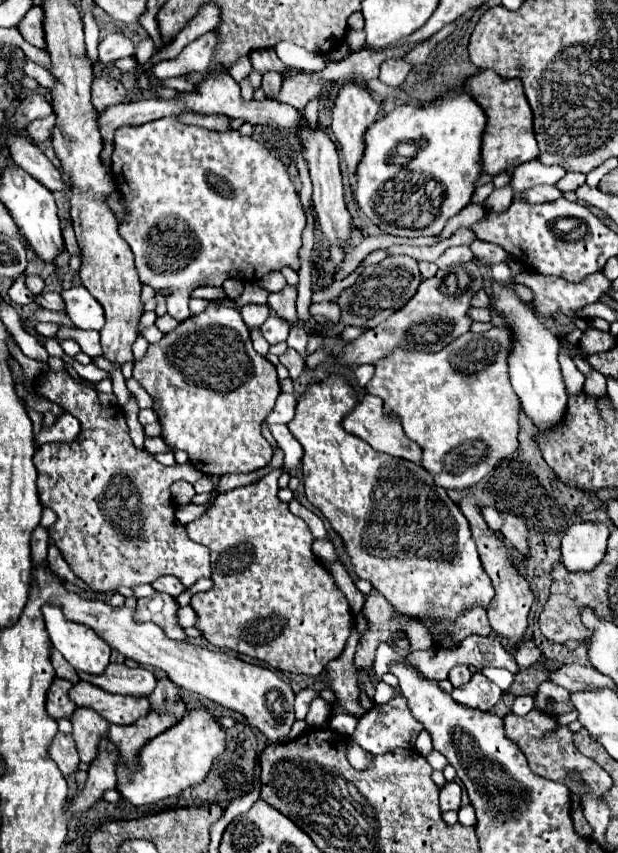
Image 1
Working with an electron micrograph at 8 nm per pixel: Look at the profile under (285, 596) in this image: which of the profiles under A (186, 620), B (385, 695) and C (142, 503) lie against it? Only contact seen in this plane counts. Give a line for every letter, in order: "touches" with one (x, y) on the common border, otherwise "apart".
A: touches (195, 612)
B: apart
C: touches (201, 544)

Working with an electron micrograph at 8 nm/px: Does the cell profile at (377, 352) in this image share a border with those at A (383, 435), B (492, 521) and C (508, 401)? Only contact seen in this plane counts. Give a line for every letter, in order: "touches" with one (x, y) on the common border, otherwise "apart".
A: apart
B: apart
C: touches (422, 351)

